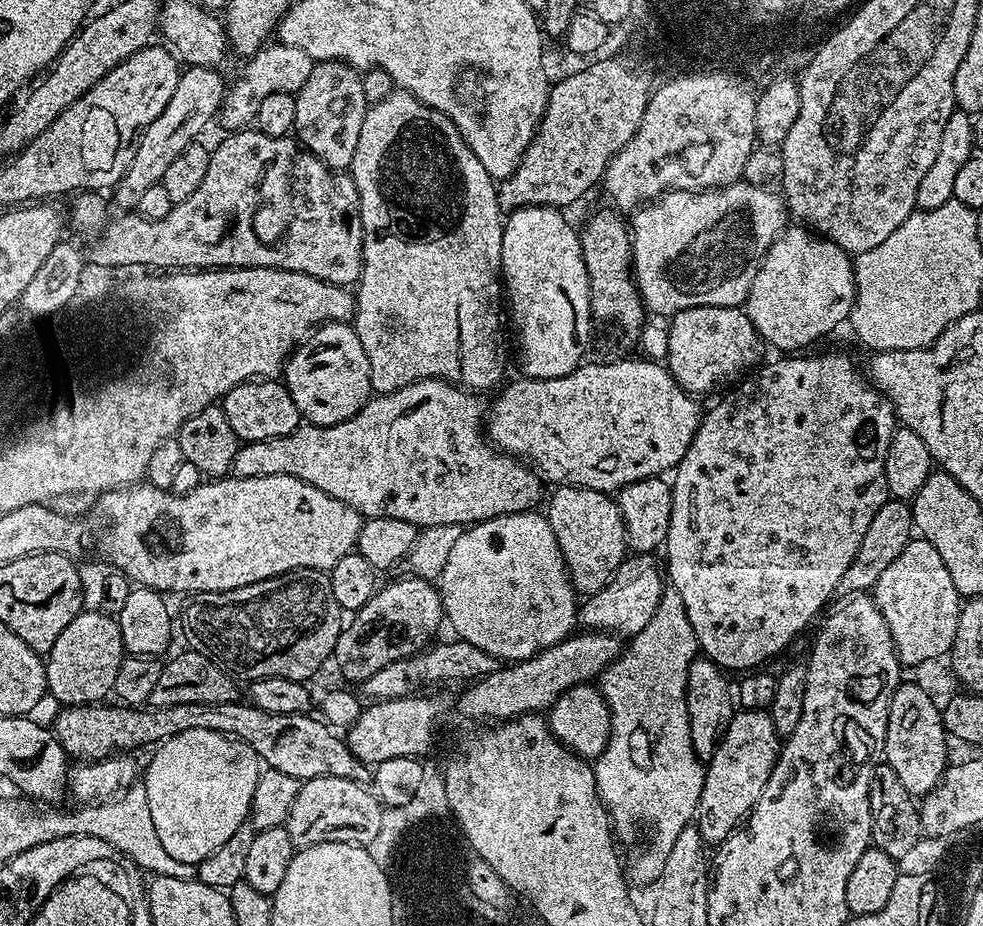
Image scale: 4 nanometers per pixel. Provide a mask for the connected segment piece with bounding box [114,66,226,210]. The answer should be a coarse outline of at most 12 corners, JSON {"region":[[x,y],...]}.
{"region":[[188,66],[116,183],[120,210],[163,181],[224,103],[217,69]]}

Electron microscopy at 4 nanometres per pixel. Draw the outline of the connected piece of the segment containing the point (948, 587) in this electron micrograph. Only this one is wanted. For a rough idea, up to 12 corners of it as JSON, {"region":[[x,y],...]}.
{"region":[[919,536],[872,597],[903,667],[951,653],[962,598]]}

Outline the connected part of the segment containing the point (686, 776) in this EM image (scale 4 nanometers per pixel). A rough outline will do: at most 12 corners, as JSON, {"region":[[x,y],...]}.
{"region":[[682,594],[598,677],[596,790],[633,885],[655,885],[700,806]]}

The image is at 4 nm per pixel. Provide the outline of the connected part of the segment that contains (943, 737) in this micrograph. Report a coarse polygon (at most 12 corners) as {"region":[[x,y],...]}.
{"region":[[916,683],[890,702],[882,756],[913,797],[950,763],[942,711]]}

